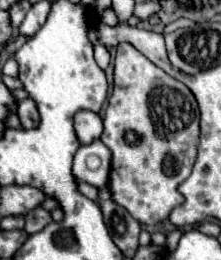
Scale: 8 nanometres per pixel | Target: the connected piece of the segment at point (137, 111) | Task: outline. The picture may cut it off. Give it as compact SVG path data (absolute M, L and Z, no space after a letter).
M120 42L116 46L114 60L114 90L104 112L104 132L100 140L114 152L110 170L110 190L114 202L124 206L140 224L158 224L166 220L172 208L184 202L178 192L180 182L190 176L196 160L198 136L200 136L200 112L194 94L176 78L168 76L162 68L152 64L132 44Z

